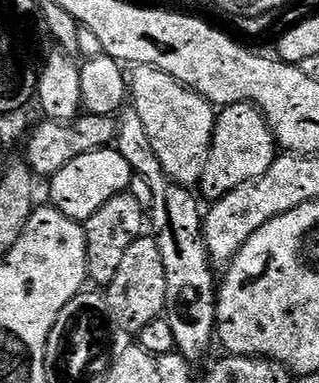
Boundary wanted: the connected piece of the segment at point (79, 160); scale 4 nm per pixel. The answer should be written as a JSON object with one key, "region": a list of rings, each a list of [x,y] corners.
{"region":[[[114,147],[97,149],[91,153],[83,153],[71,160],[64,168],[55,173],[49,180],[49,202],[58,208],[63,215],[69,216],[75,222],[86,223],[113,196],[126,193],[130,189],[131,179],[135,176],[131,165],[119,150]]]}

